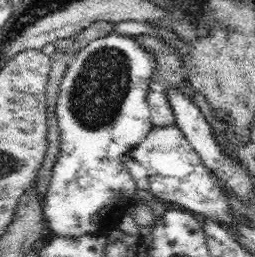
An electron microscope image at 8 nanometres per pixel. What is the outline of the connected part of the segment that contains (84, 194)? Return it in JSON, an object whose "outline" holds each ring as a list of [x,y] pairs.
{"outline":[[[118,31],[111,32],[104,38],[97,38],[89,42],[83,49],[77,51],[69,60],[67,71],[60,85],[57,104],[55,104],[55,115],[57,115],[57,126],[59,127],[60,150],[57,161],[52,168],[51,180],[47,187],[47,192],[42,200],[43,218],[47,220],[49,228],[56,236],[79,238],[86,234],[105,235],[111,229],[117,228],[117,224],[126,214],[127,208],[134,204],[137,185],[124,165],[125,156],[131,153],[141,142],[144,142],[152,129],[150,119],[150,108],[146,97],[154,83],[154,73],[156,72],[153,56],[136,42],[136,38],[125,34],[118,34]]]}

